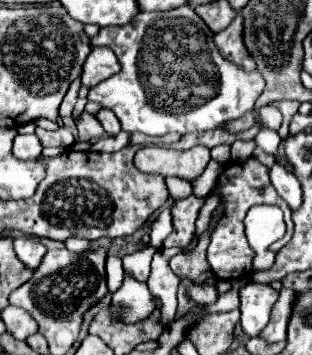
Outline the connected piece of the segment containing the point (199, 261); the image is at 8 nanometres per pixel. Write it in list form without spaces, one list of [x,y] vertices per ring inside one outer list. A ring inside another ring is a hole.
[[[218,220],[210,222],[210,228],[200,236],[198,246],[192,252],[176,254],[174,258],[170,258],[170,268],[178,278],[188,278],[188,280],[192,280],[196,284],[202,284],[204,278],[212,274],[212,270],[210,270],[210,266],[206,262],[206,248],[210,244],[210,234],[212,234],[216,222]]]

